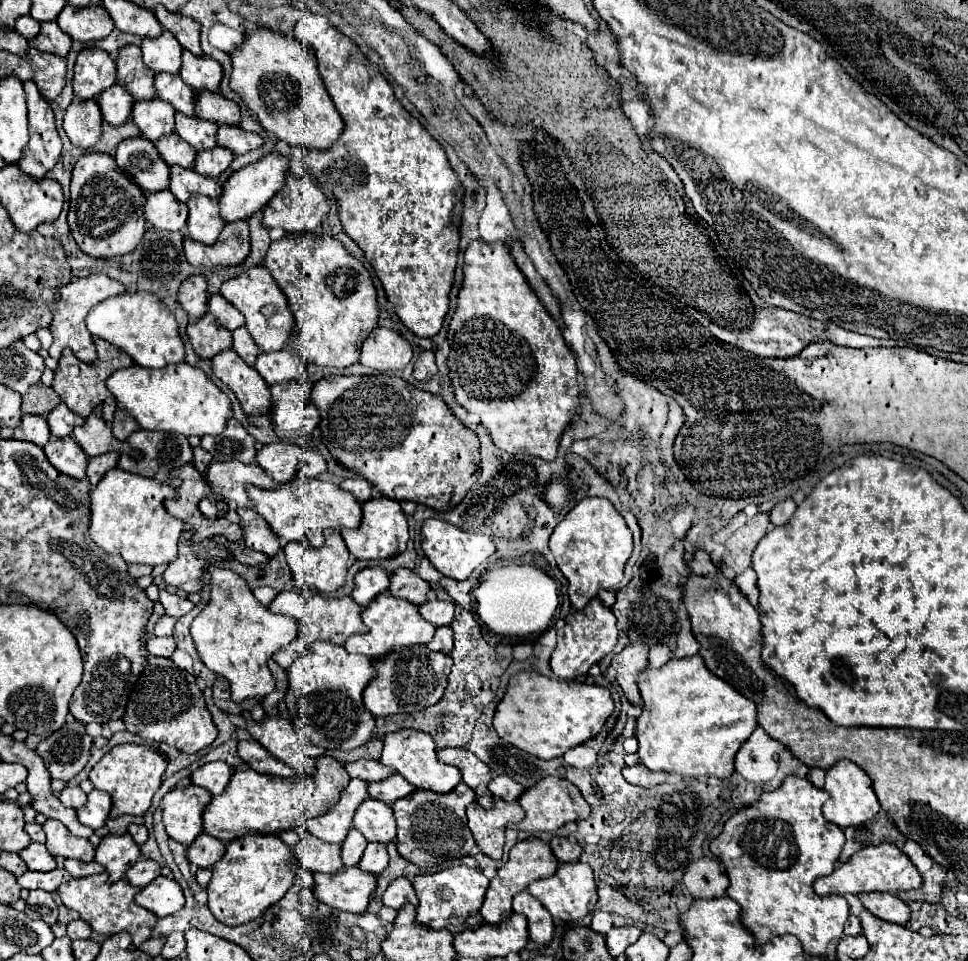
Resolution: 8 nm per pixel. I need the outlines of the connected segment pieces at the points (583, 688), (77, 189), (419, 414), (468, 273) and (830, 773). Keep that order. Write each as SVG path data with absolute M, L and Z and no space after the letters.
M520 672L510 678L506 694L496 706L492 724L498 736L508 744L532 756L550 760L594 738L606 724L612 710L614 700L608 688L576 680L546 678L538 672Z
M88 152L72 172L68 226L80 250L88 256L110 258L132 252L146 230L144 192L118 170L112 156Z
M326 376L312 388L312 402L320 410L322 442L332 458L348 470L364 476L380 494L392 500L414 500L432 510L446 512L458 504L470 486L476 482L480 464L480 440L466 428L446 406L446 402L430 392L424 392L410 382L388 376Z
M472 240L468 244L464 254L464 282L458 294L456 314L448 326L448 342L452 348L448 368L456 400L468 412L480 416L480 422L490 432L494 444L508 454L526 452L542 460L554 460L560 436L580 406L576 358L566 346L560 326L534 294L502 242L484 244L482 240Z
M840 760L836 766L832 766L830 770L826 770L826 784L824 784L826 792L830 794L830 800L822 806L824 818L836 826L840 826L842 830L848 826L860 826L864 822L868 822L872 816L876 816L880 812L880 802L874 794L872 782L866 776L866 772L856 766L850 760Z

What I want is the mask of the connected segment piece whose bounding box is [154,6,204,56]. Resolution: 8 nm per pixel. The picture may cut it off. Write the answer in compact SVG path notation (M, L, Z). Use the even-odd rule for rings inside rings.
M158 6L154 10L154 14L160 20L160 24L164 26L164 30L172 32L184 50L188 50L196 56L204 56L204 52L200 48L200 24L196 20L190 20L182 14L172 14L164 6Z

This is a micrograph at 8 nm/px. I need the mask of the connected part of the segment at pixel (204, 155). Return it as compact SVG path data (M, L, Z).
M216 146L214 150L206 150L196 156L194 170L208 178L218 178L230 166L232 158L234 158L234 154L230 150Z

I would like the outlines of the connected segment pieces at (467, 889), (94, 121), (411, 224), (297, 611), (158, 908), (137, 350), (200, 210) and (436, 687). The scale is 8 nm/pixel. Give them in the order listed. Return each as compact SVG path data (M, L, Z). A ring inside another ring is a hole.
M454 866L446 868L436 874L420 874L414 878L414 888L418 894L418 914L416 922L432 928L432 930L448 930L452 934L458 934L468 928L480 926L484 920L480 916L480 906L484 902L484 894L488 890L488 878L468 866Z
M74 100L64 114L64 132L82 150L92 150L100 140L102 114L96 100Z
M302 12L294 28L294 36L302 44L310 44L316 58L320 76L334 100L334 106L344 118L344 132L328 150L306 152L306 166L318 186L330 190L340 206L338 218L344 232L364 250L366 260L374 266L388 300L394 304L398 318L420 338L432 338L440 332L444 316L450 310L450 290L454 282L460 218L464 188L456 172L450 168L442 146L424 130L424 126L410 116L408 110L394 98L394 90L380 70L370 64L358 46L336 30L326 16Z
M292 590L292 592L280 592L272 604L270 604L270 610L272 612L280 612L280 614L290 614L298 620L300 624L300 634L286 646L282 648L280 652L274 654L274 660L270 658L268 660L268 668L276 680L276 692L286 692L288 688L288 678L286 678L286 670L292 666L292 662L306 652L306 648L316 642L316 640L326 640L326 642L334 642L338 646L344 646L346 638L352 636L352 634L362 634L366 632L366 624L362 622L360 614L362 614L362 606L358 606L350 596L342 596L342 598L328 598L328 596L322 596L318 592L306 592L306 598L302 592L298 590Z
M158 876L136 894L136 904L150 910L158 918L170 916L184 906L184 894L174 878Z
M136 292L108 298L96 304L88 318L86 326L92 336L98 336L106 342L112 342L120 350L132 356L132 360L144 368L164 368L170 364L184 362L186 350L178 334L178 324L174 314L150 292Z
M194 194L186 202L186 206L188 206L188 222L186 222L184 234L196 242L214 244L218 240L218 234L224 228L218 202L206 196Z
M442 626L442 628L436 628L436 634L428 646L400 648L380 658L376 662L376 678L364 690L364 706L374 716L390 716L390 714L424 710L440 702L448 684L448 674L452 666L452 658L448 656L452 650L452 642L454 642L452 628Z

